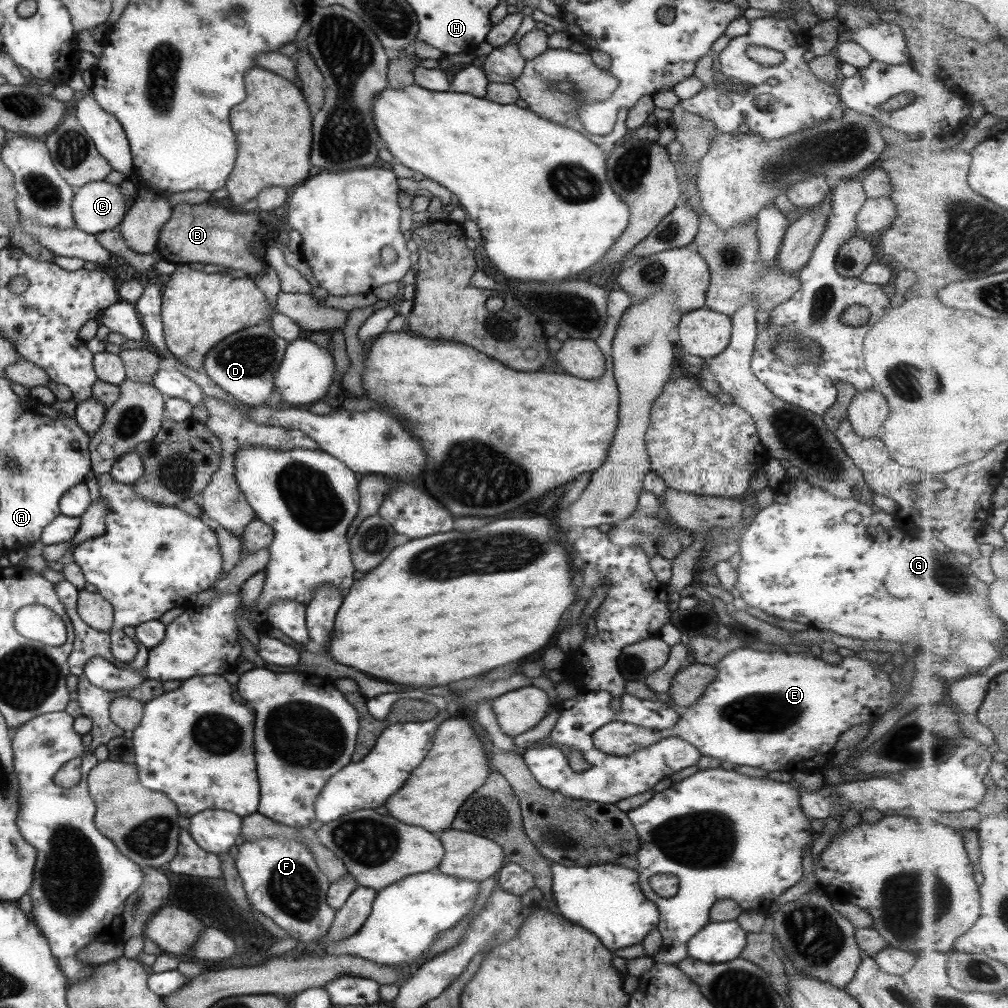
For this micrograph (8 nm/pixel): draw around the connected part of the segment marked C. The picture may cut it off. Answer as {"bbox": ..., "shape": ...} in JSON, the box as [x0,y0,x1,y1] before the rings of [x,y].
{"bbox":[71,180,126,235],"shape":[[[104,180],[81,185],[71,199],[73,224],[85,234],[96,235],[117,228],[126,209],[119,185]]]}

